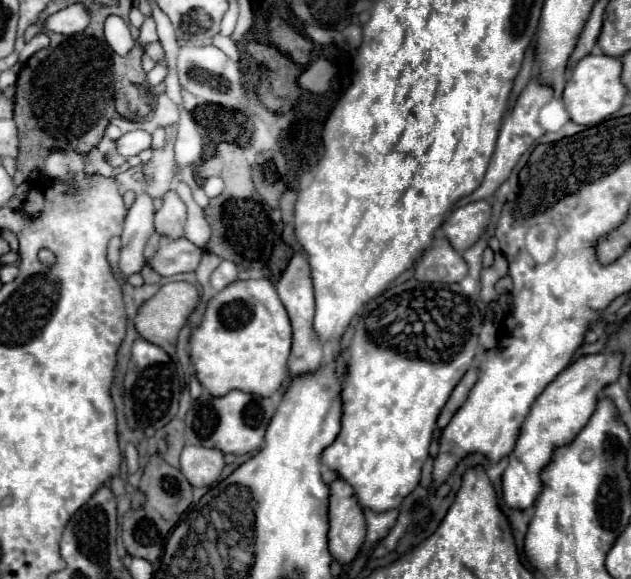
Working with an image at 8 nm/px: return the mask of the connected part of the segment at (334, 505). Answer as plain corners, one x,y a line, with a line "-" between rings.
335,479
329,489
329,551
337,561
349,563
365,543
363,507
345,479

